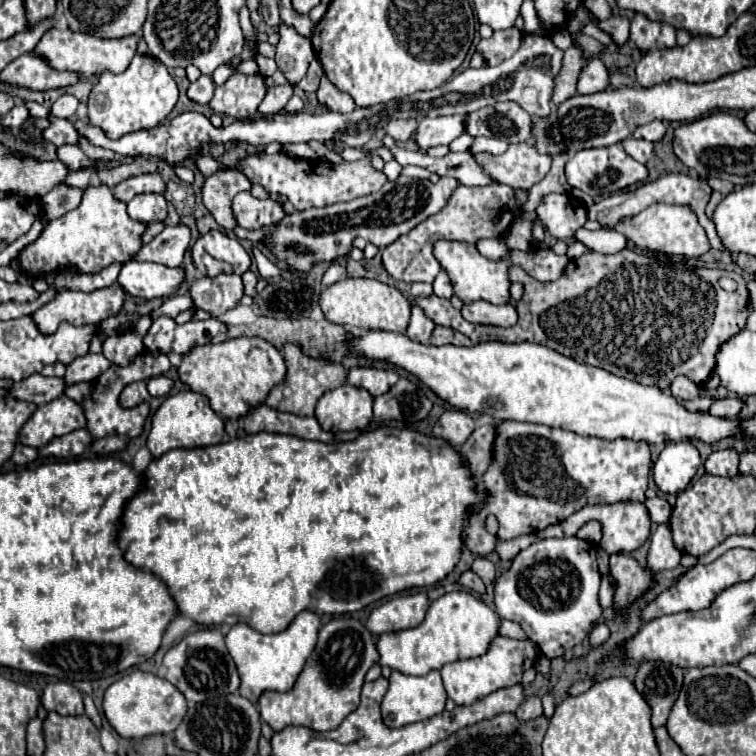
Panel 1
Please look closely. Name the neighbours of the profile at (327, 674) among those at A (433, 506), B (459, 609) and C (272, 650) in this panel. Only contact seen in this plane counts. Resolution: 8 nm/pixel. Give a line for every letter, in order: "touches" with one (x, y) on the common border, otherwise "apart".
A: touches (342, 615)
B: touches (376, 649)
C: touches (299, 671)

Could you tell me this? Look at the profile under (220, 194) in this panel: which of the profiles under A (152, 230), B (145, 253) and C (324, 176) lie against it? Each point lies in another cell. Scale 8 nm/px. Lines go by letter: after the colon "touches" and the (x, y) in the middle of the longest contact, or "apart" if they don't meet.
A: apart
B: apart
C: touches (243, 174)

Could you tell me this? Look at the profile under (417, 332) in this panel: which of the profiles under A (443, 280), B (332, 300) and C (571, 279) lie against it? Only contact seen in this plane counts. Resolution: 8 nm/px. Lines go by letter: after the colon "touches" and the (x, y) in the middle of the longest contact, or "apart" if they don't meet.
A: apart
B: touches (410, 317)
C: touches (424, 312)

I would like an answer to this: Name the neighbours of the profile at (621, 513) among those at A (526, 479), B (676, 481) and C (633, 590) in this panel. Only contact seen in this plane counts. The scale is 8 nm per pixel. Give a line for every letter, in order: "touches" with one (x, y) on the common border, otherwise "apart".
A: touches (601, 503)
B: apart
C: touches (619, 552)

